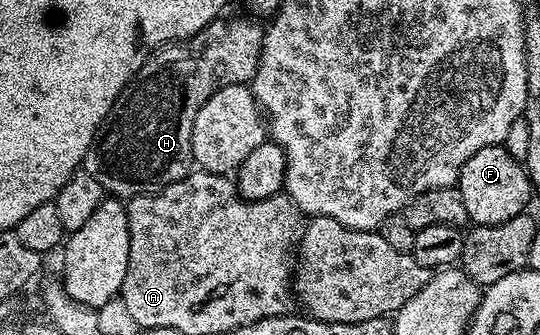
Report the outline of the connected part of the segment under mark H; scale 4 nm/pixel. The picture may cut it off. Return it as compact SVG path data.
M221 16L211 22L202 32L171 44L165 44L149 53L142 68L133 76L128 87L114 100L104 123L96 130L94 140L86 152L82 168L109 195L127 200L139 194L153 194L178 180L182 180L193 169L190 132L194 132L194 116L198 108L214 96L216 90L230 84L243 86L251 83L260 63L264 43L265 27L251 17L228 18Z

